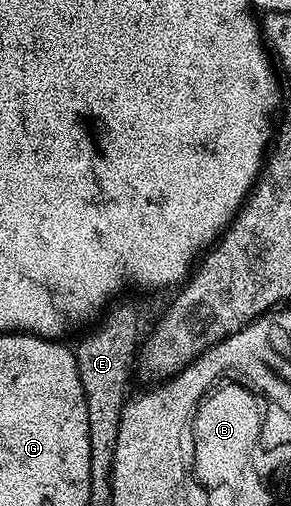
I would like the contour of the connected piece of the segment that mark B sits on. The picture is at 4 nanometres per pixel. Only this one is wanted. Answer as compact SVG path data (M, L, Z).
M218 385L197 407L197 415L194 418L196 478L204 483L220 484L240 479L240 474L250 469L251 455L258 449L262 417L262 403L249 386Z

